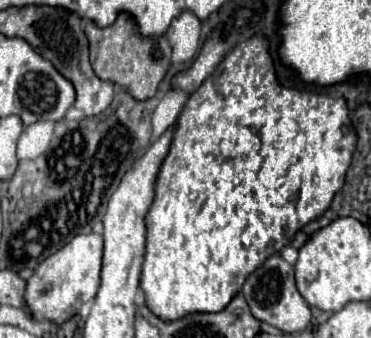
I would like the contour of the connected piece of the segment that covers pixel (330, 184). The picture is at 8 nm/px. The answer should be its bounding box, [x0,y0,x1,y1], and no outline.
[141,35,355,321]

